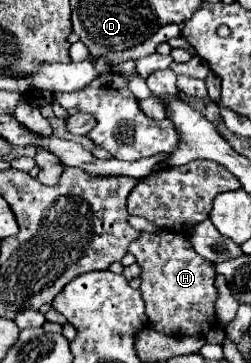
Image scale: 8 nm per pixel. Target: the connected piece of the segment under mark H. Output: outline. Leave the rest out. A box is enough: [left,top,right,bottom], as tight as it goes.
[128,232,216,336]

